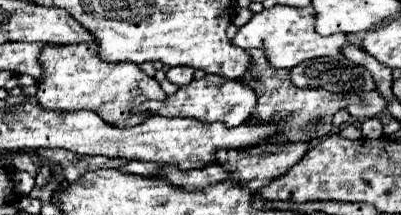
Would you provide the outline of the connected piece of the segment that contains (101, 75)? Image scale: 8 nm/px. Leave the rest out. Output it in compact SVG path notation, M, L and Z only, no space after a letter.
M44 43L40 51L42 77L36 81L36 97L42 107L54 111L78 111L90 109L106 123L124 127L124 119L130 117L132 107L148 99L164 99L166 93L154 77L148 77L136 63L106 63L96 57L96 43L70 43L54 45Z

